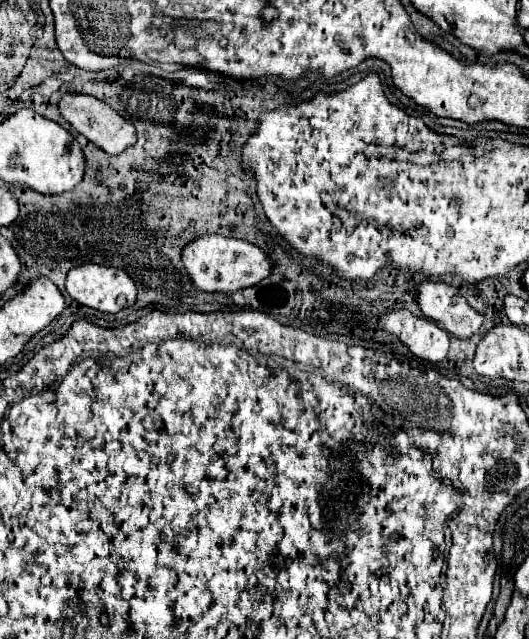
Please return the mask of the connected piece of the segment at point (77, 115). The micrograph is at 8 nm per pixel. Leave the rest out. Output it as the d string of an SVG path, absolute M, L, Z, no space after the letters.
M65 93L59 101L59 113L77 133L85 135L91 143L95 143L109 155L119 155L123 149L135 143L135 127L97 97L81 95L81 93Z

